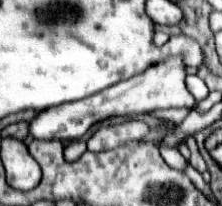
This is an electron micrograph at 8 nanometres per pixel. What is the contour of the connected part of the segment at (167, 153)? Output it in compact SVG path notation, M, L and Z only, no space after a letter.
M163 147L161 149L161 157L165 159L165 163L177 171L183 171L185 173L185 167L187 167L187 161L185 157L177 151L177 149L171 149L171 147Z

